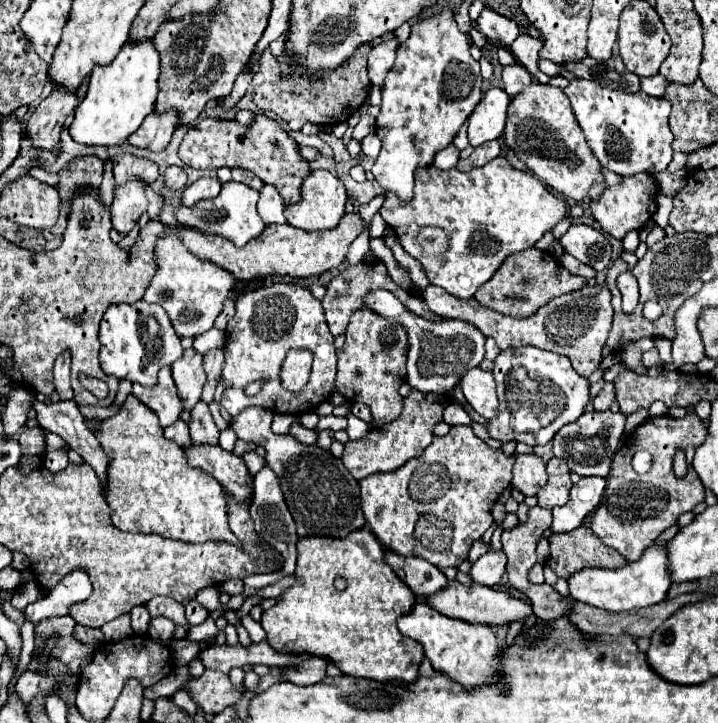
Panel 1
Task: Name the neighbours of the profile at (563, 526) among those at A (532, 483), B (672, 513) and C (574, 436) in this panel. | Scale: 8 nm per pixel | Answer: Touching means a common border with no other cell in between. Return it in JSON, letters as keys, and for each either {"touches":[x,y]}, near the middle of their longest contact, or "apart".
{"A":"apart","B":{"touches":[602,496]},"C":{"touches":[594,475]}}

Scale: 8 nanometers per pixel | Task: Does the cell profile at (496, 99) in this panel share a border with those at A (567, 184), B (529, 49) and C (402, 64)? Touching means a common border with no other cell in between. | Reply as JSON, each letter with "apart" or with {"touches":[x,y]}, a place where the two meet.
{"A":{"touches":[506,116]},"B":"apart","C":{"touches":[475,107]}}

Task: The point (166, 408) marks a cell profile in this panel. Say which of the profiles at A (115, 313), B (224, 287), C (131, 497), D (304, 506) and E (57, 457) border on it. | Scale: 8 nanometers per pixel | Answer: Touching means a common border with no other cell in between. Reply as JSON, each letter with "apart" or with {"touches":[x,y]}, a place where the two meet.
{"A":{"touches":[156,378]},"B":"apart","C":{"touches":[149,408]},"D":"apart","E":"apart"}

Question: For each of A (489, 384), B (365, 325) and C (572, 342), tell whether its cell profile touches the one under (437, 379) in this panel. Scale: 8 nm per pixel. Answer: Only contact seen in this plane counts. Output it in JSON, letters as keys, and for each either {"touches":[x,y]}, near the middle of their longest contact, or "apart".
{"A":{"touches":[467,370]},"B":{"touches":[405,332]},"C":{"touches":[469,322]}}

